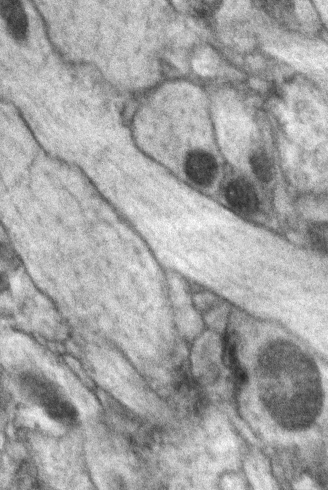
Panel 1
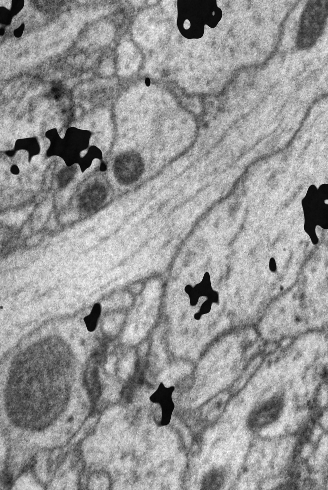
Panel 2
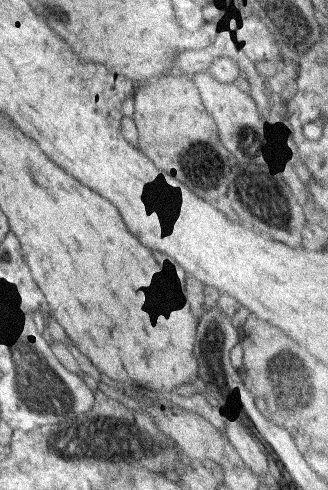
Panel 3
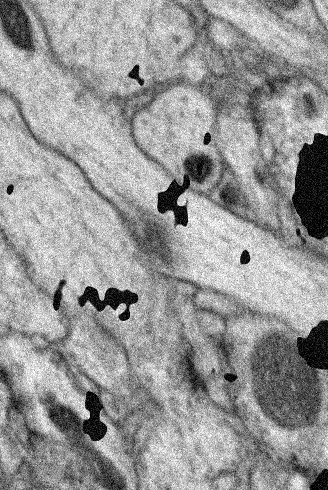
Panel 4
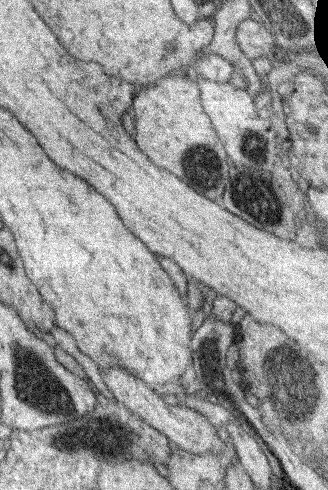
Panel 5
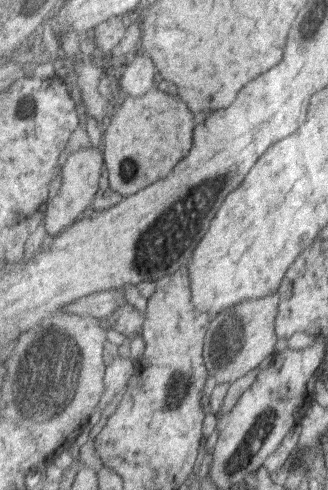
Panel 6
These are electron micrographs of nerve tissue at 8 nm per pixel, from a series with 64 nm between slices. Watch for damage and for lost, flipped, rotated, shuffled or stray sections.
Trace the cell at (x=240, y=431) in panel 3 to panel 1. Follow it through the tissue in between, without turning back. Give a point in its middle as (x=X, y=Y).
(x=259, y=471)

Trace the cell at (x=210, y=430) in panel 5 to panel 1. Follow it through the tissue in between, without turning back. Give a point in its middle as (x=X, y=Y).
(x=107, y=366)

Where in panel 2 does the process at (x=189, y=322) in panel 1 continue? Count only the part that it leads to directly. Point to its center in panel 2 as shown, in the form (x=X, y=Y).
(x=141, y=319)

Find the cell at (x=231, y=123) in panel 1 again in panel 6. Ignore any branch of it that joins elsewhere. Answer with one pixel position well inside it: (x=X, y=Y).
(x=80, y=175)

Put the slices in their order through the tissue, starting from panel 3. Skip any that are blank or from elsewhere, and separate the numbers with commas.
3, 5, 1, 2, 4, 6

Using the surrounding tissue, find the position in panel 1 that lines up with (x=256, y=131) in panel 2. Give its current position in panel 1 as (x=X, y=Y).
(x=71, y=131)

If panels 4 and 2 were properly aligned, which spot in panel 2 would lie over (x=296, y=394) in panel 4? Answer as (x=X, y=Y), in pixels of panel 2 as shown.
(x=31, y=394)

